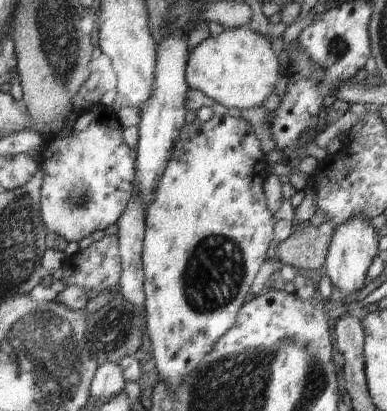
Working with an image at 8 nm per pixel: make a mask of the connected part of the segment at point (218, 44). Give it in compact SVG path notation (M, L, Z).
M249 26L226 28L216 37L208 37L192 49L185 70L185 83L189 89L202 91L215 103L228 109L256 109L264 99L274 93L282 74L276 48L265 37Z

